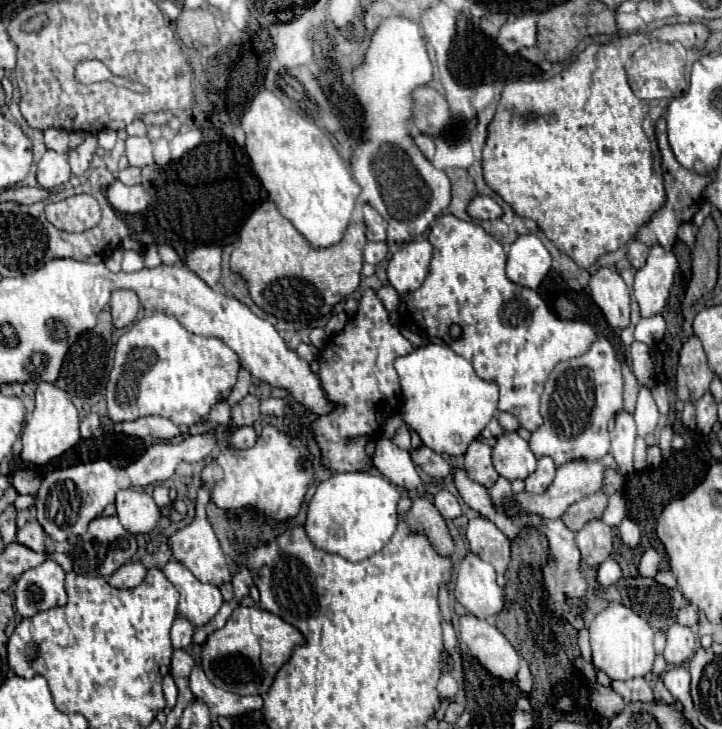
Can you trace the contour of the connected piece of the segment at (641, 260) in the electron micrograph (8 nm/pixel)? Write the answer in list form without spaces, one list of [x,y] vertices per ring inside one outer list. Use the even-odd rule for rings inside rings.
[[[635,240],[627,250],[627,258],[633,264],[633,268],[641,268],[645,264],[645,260],[647,260],[647,254],[649,254],[649,248],[639,240]]]

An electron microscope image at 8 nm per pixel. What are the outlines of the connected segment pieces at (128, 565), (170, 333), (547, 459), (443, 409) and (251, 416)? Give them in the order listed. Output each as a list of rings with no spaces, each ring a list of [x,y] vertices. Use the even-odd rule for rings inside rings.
[[[131,560],[131,562],[125,562],[115,574],[109,576],[109,584],[115,586],[115,588],[135,588],[143,582],[145,578],[145,566],[139,562],[139,560]]]
[[[159,310],[151,312],[141,318],[133,328],[129,328],[115,344],[115,364],[107,382],[107,418],[119,424],[133,422],[135,418],[145,416],[161,416],[173,420],[177,426],[191,426],[199,416],[209,414],[209,410],[219,402],[219,394],[223,390],[235,386],[239,368],[239,356],[219,338],[191,334],[187,328],[181,326],[177,318],[171,318],[169,314],[163,314]]]
[[[541,456],[537,460],[537,470],[525,480],[527,492],[543,492],[555,478],[555,462],[551,456]]]
[[[435,342],[415,346],[413,352],[395,358],[395,370],[403,392],[403,420],[421,436],[423,444],[437,454],[465,454],[467,446],[481,434],[497,412],[497,384],[479,378],[471,362],[455,354],[449,346]]]
[[[249,394],[243,402],[233,406],[231,410],[233,410],[233,426],[231,426],[231,430],[237,430],[239,426],[251,426],[259,418],[259,400]]]

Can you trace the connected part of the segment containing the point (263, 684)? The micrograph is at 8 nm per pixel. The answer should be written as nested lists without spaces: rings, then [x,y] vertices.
[[[237,606],[227,624],[207,638],[207,644],[203,646],[201,654],[201,666],[207,678],[217,688],[225,690],[227,676],[229,692],[243,696],[263,696],[271,688],[275,674],[289,662],[293,648],[301,646],[303,642],[303,634],[295,626],[287,624],[283,618],[261,608]]]

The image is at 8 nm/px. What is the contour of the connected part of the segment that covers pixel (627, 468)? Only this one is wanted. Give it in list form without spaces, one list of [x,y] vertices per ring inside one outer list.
[[[621,410],[615,418],[615,428],[611,432],[611,454],[615,456],[623,474],[633,472],[633,444],[637,438],[637,426],[631,412]]]

